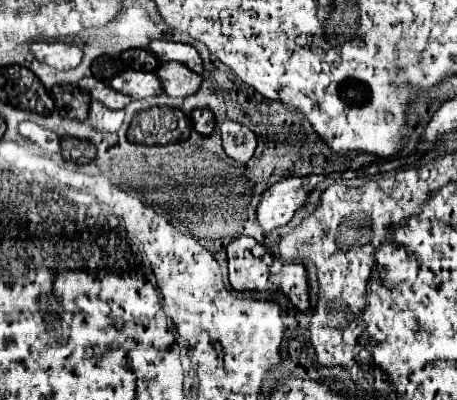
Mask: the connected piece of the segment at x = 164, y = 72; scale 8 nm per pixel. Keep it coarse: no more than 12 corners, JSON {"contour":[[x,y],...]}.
{"contour":[[162,63],[156,75],[170,97],[194,95],[202,77],[182,63]]}

